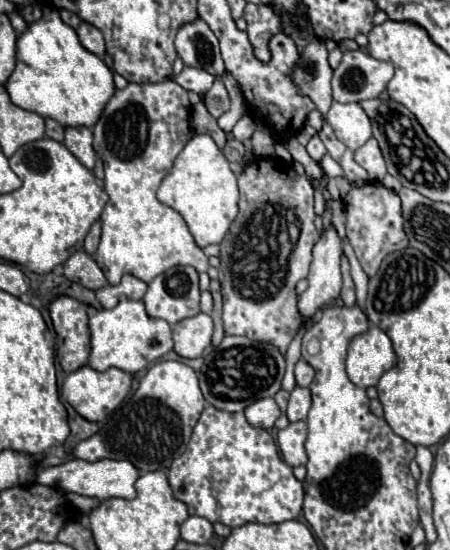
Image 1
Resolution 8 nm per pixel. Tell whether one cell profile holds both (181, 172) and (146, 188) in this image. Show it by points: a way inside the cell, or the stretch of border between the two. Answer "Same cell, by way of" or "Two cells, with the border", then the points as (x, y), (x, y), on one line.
Two cells, with the border (173, 165), (158, 189), (158, 201), (182, 215), (192, 237), (194, 237), (196, 245), (203, 250)

